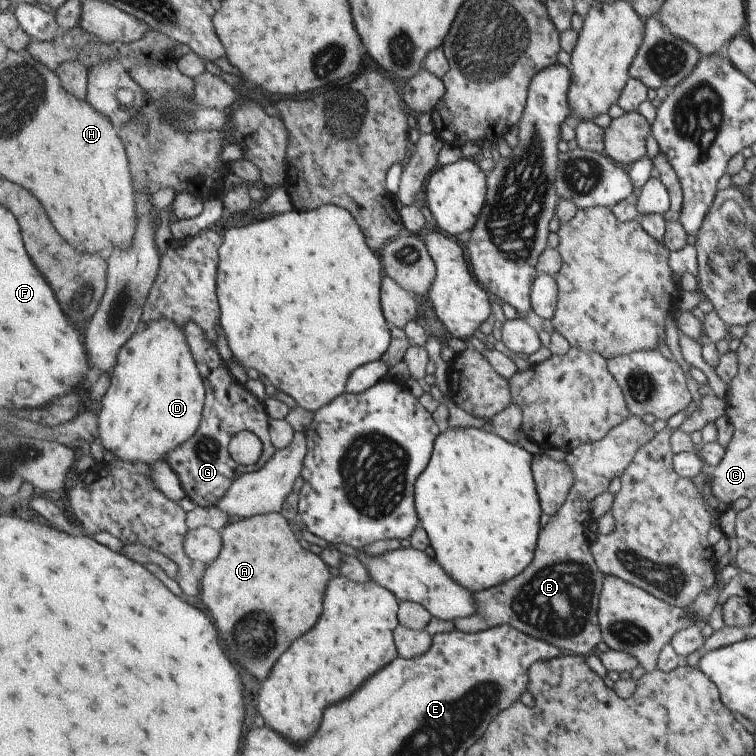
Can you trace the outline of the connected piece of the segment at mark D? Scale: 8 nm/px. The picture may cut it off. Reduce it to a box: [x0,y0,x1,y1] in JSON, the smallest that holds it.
[99,318,206,464]

